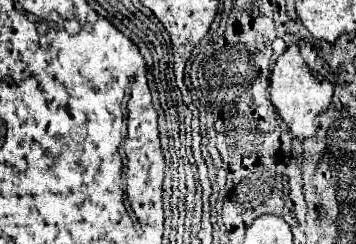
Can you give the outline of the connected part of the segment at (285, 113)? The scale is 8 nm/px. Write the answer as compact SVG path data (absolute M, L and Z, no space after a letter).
M292 44L274 62L272 72L270 72L270 88L268 88L268 92L270 92L270 102L274 104L278 116L286 122L288 130L292 132L292 136L304 140L304 138L310 138L310 136L316 134L314 118L318 114L322 114L330 106L334 86L324 76L318 76L318 74L310 72L308 66L304 64L302 56L300 56L298 46Z

